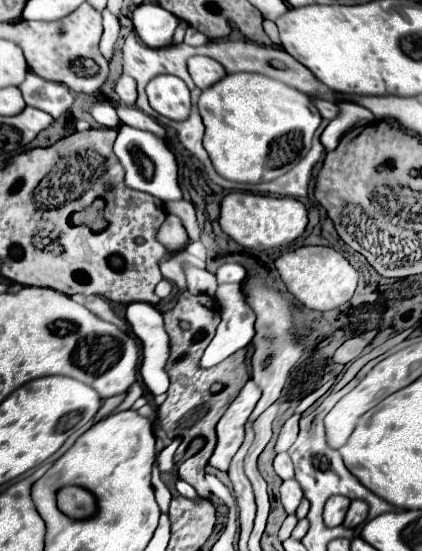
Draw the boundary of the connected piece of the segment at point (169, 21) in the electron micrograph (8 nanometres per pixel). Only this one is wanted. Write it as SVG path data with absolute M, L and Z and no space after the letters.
M145 3L133 11L133 25L141 41L153 49L167 47L179 25L179 19L161 5Z

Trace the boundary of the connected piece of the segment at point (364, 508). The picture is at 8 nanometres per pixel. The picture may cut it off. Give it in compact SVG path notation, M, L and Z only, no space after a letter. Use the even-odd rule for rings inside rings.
M355 499L355 501L351 501L351 507L347 511L347 517L345 517L343 525L349 527L349 529L355 529L361 523L365 523L367 513L369 513L369 505L365 501L361 501L361 499Z

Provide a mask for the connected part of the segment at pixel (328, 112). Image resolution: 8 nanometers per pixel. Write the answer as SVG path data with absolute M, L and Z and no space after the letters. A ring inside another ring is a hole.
M315 99L315 105L319 107L319 111L321 111L323 119L327 119L327 121L331 121L333 117L337 117L337 115L339 115L339 107L337 107L337 103L333 103L333 101Z

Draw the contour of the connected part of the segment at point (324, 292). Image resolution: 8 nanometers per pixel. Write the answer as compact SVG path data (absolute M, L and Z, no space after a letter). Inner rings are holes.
M305 245L293 251L285 251L275 259L275 267L287 291L293 293L305 307L315 311L331 311L345 305L353 297L359 279L359 273L351 267L351 263L331 247Z

